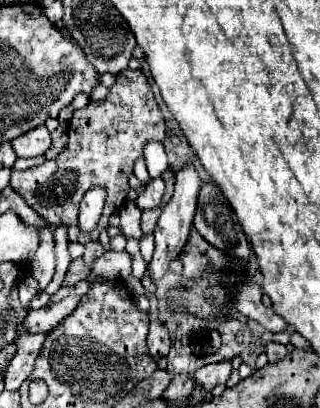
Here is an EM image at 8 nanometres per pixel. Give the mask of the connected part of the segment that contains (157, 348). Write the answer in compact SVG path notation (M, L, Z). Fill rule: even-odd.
M155 297L151 299L151 311L153 311L153 317L151 317L151 327L149 327L149 337L147 337L147 347L149 347L149 355L159 361L161 357L167 355L169 347L171 347L171 341L169 341L169 333L165 329L165 325L159 323L157 319L157 313L155 313Z

